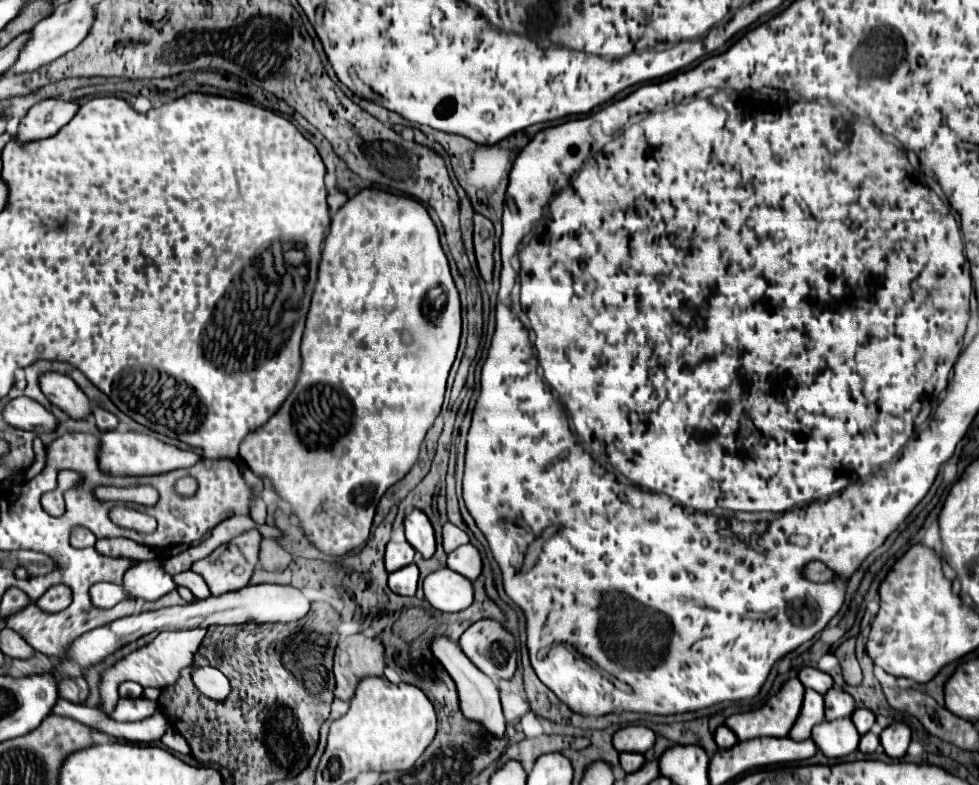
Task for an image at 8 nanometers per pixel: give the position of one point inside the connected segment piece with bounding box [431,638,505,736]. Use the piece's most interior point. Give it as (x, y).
(479, 698)

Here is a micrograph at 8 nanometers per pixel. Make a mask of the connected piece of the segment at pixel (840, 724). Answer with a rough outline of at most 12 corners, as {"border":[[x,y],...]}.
{"border":[[851,718],[817,724],[811,738],[827,758],[857,750]]}

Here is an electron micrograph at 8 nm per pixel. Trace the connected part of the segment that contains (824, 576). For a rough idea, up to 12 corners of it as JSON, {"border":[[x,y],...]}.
{"border":[[821,562],[805,568],[805,576],[813,582],[833,578],[833,572]]}

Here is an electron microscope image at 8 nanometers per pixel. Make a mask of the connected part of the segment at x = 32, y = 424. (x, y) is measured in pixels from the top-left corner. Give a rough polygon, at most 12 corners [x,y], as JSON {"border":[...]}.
{"border":[[25,396],[3,406],[13,428],[49,432],[57,420],[39,402]]}

